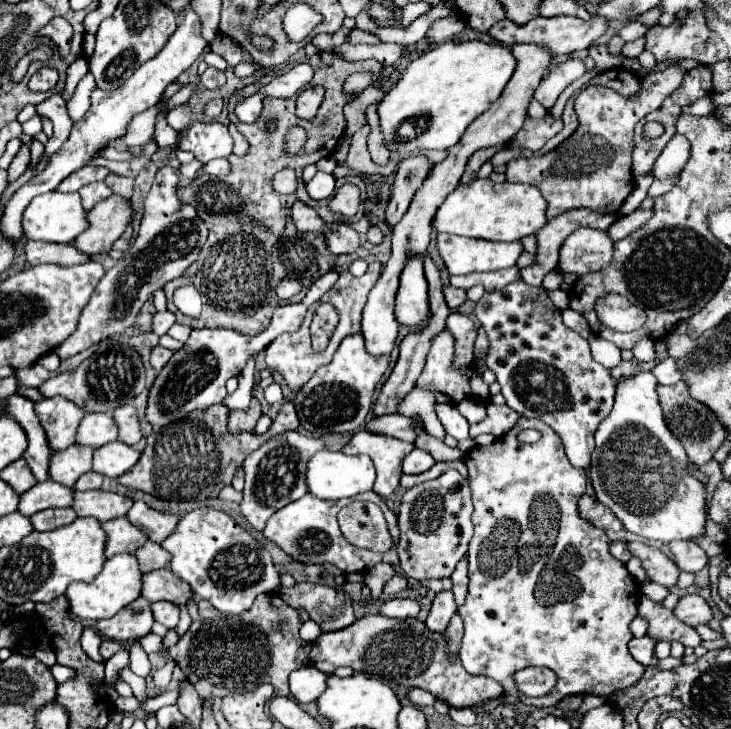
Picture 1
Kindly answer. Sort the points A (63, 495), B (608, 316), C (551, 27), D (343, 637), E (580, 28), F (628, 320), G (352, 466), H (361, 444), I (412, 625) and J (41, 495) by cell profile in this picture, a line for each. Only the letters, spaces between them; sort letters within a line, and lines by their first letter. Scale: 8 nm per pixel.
A J
B F
C E
D I
G
H

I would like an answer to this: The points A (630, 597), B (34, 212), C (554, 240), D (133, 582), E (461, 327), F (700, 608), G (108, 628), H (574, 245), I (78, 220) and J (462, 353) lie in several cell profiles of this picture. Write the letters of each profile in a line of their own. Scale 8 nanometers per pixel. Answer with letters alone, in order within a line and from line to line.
A
B I
C
D
E J
F
G
H

